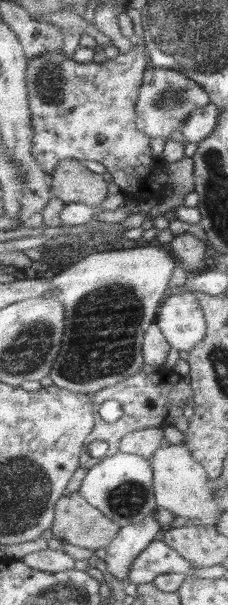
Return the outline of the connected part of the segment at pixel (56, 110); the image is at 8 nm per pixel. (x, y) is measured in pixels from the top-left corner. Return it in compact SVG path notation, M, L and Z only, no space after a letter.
M134 45L134 48L129 52L126 52L125 54L119 52L115 58L107 59L101 63L95 63L93 61L87 63L75 62L75 60L69 59L61 48L58 48L58 50L50 50L41 56L29 59L27 69L27 88L30 92L31 128L33 128L33 151L31 152L33 152L33 156L36 158L35 162L45 170L45 174L51 176L53 172L59 168L59 164L63 162L62 160L96 160L112 175L113 182L120 188L120 191L127 198L133 198L136 202L147 201L149 203L160 200L165 185L161 184L161 182L157 180L157 177L164 170L164 161L154 159L153 156L151 156L152 150L151 146L149 146L149 144L151 144L151 138L138 128L137 104L144 81L144 74L148 69L144 46L145 45Z

